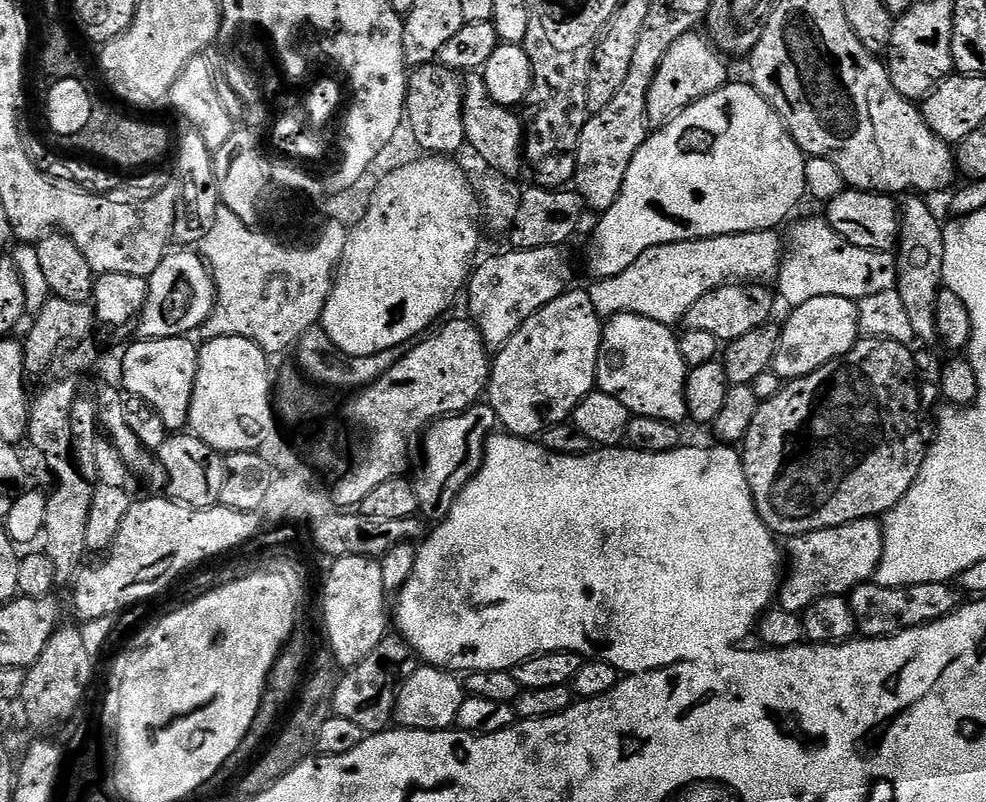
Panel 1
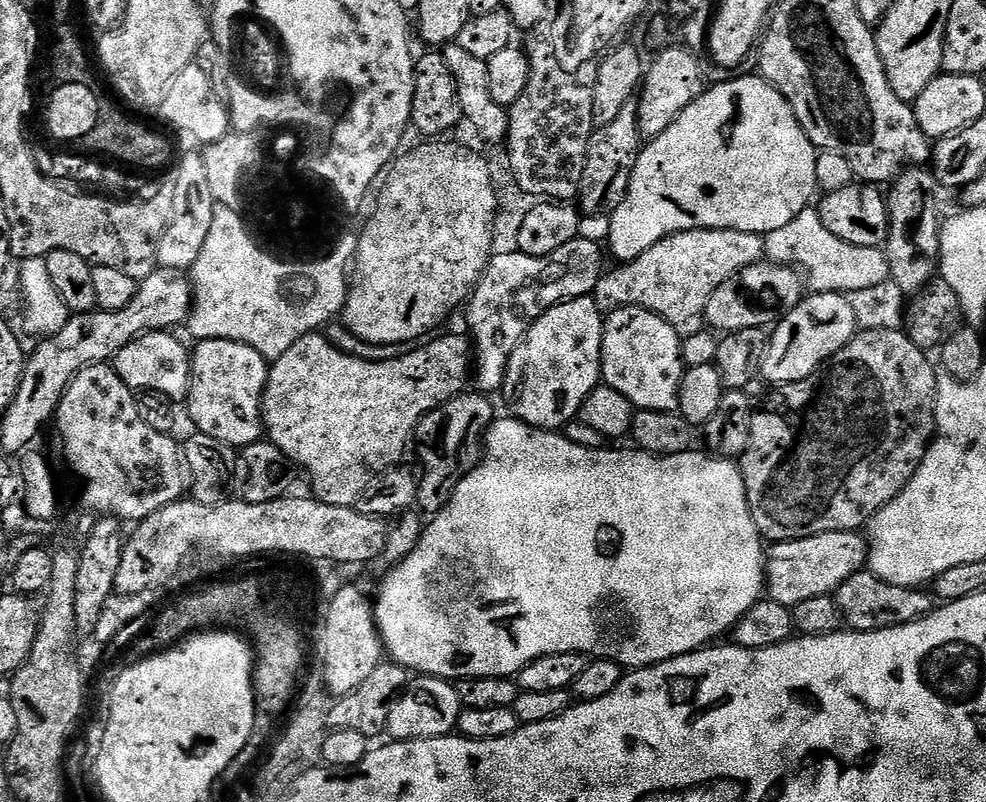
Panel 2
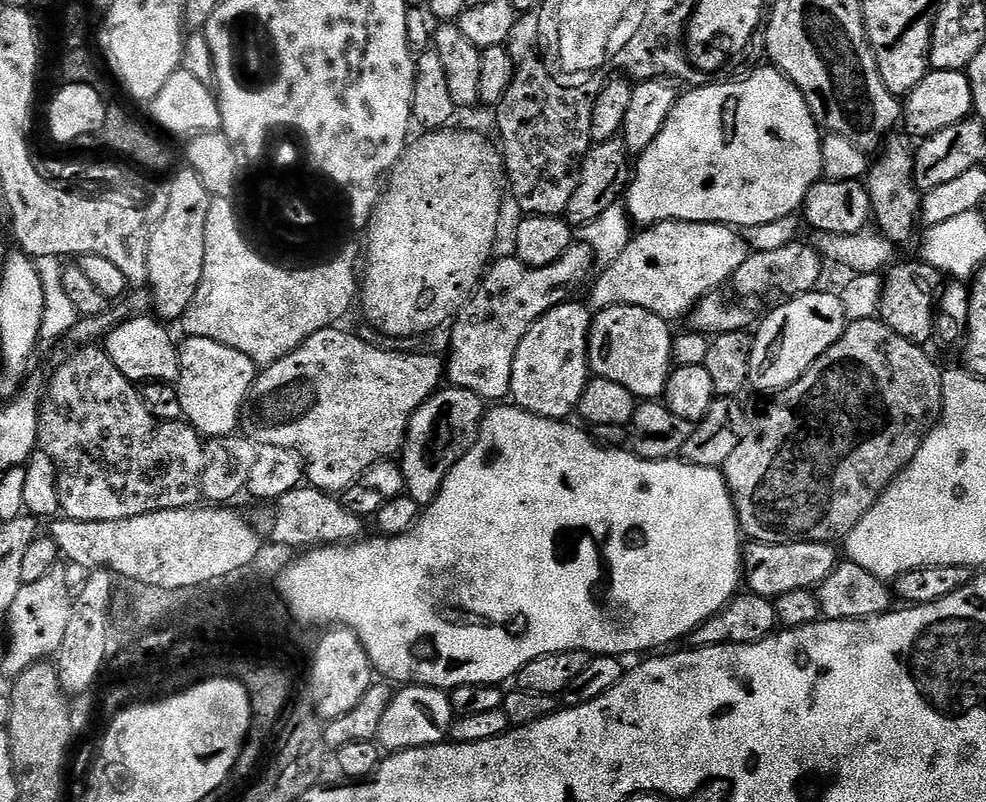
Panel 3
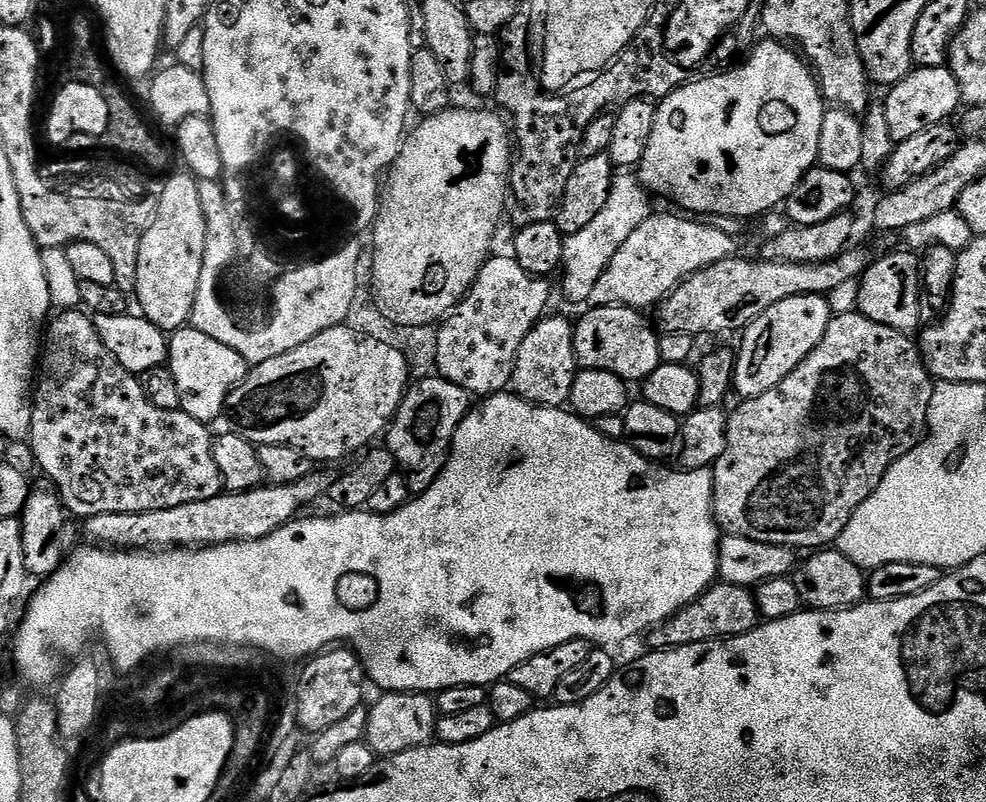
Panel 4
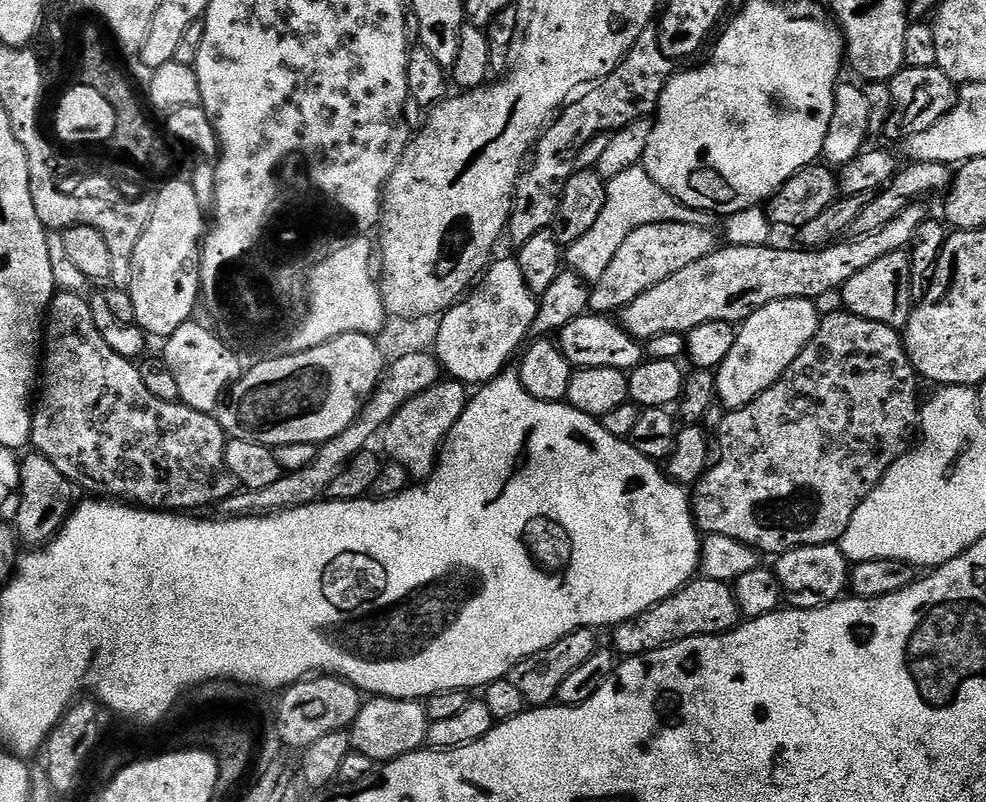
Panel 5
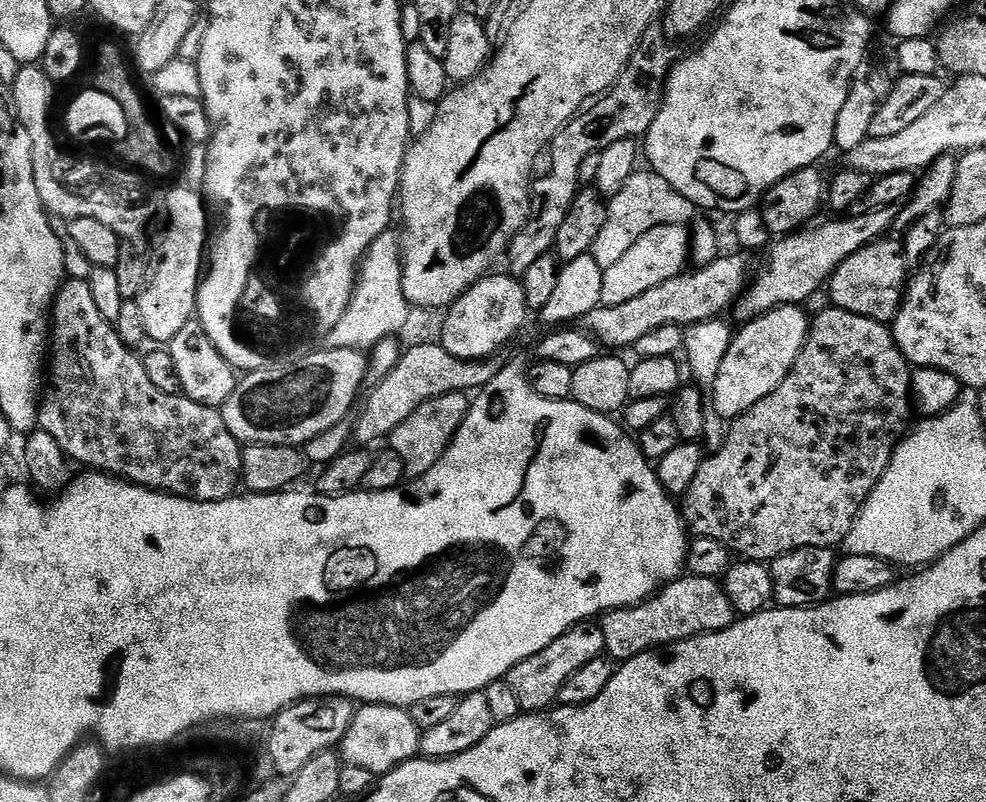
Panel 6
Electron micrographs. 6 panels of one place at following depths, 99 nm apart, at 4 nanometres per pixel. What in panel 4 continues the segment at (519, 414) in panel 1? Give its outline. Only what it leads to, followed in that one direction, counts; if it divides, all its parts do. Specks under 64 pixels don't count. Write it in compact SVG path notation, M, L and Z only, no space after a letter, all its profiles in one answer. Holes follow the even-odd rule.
M548 314L526 334L522 346L518 346L518 358L510 385L515 395L532 404L543 404L545 408L558 408L568 404L574 378L578 371L573 321L564 316Z

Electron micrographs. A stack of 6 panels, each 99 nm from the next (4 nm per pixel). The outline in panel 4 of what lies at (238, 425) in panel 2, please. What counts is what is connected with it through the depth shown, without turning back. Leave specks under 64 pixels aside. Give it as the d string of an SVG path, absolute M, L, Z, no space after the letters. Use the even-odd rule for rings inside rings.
M185 326L171 333L168 341L167 368L178 381L178 394L182 394L181 412L190 414L198 422L211 425L226 412L228 396L243 382L248 375L250 366L230 346L222 346L214 338L202 334L202 330Z

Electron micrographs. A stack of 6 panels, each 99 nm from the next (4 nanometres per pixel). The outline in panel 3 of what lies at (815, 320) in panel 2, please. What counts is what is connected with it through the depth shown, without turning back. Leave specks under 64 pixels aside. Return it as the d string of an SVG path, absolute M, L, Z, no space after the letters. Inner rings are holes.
M813 290L800 296L785 299L754 332L752 353L750 354L750 372L748 384L760 392L775 394L782 388L788 388L807 368L818 359L838 338L846 327L846 317L842 302L835 291L820 292Z

